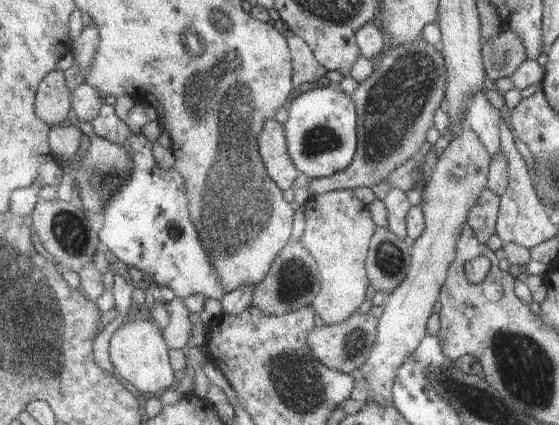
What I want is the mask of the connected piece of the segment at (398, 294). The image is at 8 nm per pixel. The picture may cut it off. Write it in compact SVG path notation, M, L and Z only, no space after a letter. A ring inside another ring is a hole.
M465 127L456 134L436 160L428 181L421 189L419 208L423 213L422 233L409 248L410 263L405 278L392 290L378 320L378 335L370 355L358 369L367 389L366 404L390 407L395 369L426 336L426 319L438 299L448 265L455 257L455 243L465 224L468 210L486 188L489 153L476 134Z

